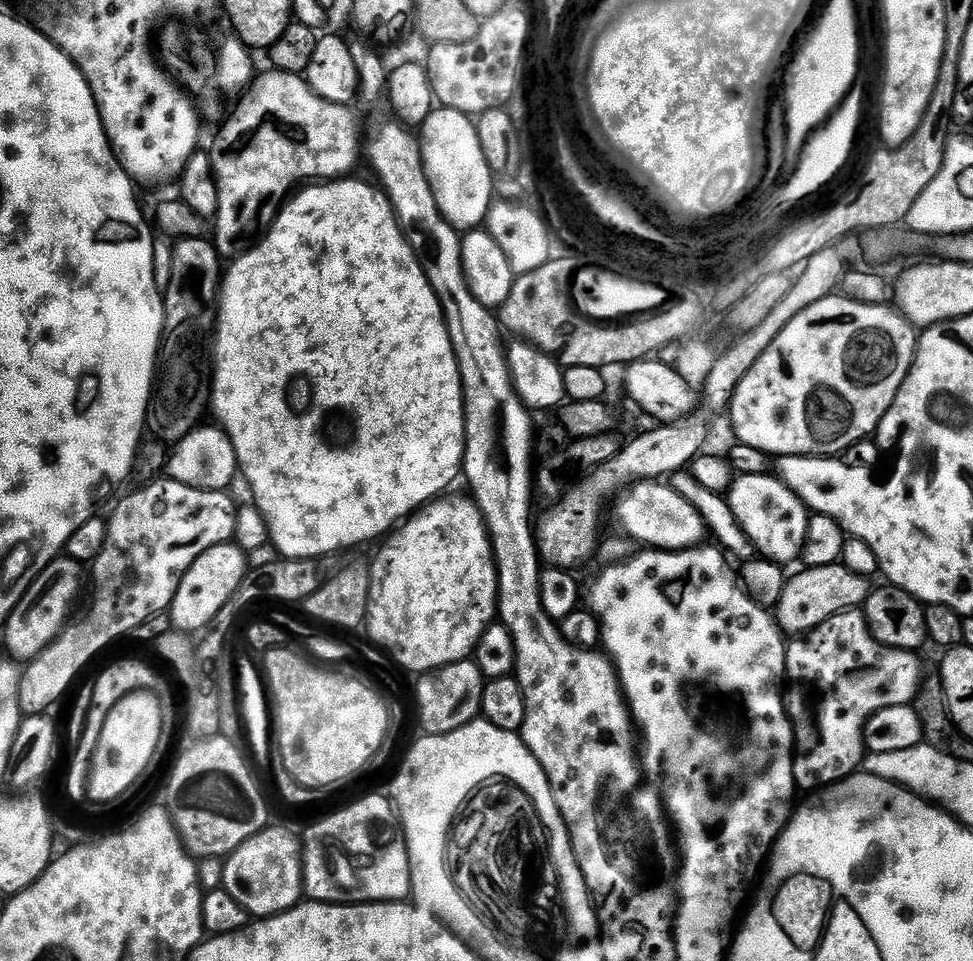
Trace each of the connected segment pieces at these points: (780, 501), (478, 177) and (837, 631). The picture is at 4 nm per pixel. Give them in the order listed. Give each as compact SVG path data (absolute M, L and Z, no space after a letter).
M772 474L737 475L726 492L730 510L761 557L788 566L801 555L807 538L809 509Z
M440 106L424 119L422 131L424 169L448 223L457 230L472 230L483 225L494 198L488 185L494 180L494 173L482 159L473 117L467 112Z
M860 610L839 612L808 632L789 639L784 654L786 707L792 721L794 741L794 778L797 789L815 793L853 775L866 755L863 742L864 723L869 716L886 706L911 705L922 683L920 660L915 651L888 648L872 637L864 613Z

